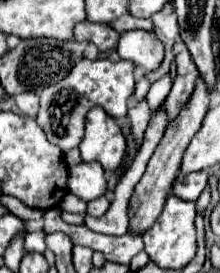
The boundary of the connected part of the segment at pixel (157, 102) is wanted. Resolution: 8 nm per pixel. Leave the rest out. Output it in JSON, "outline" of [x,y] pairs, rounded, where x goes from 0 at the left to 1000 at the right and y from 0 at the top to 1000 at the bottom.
{"outline":[[[768,267],[682,315],[664,363],[673,370],[686,421],[695,421],[709,410],[709,399],[723,396],[773,337],[777,319],[782,293]]]}

